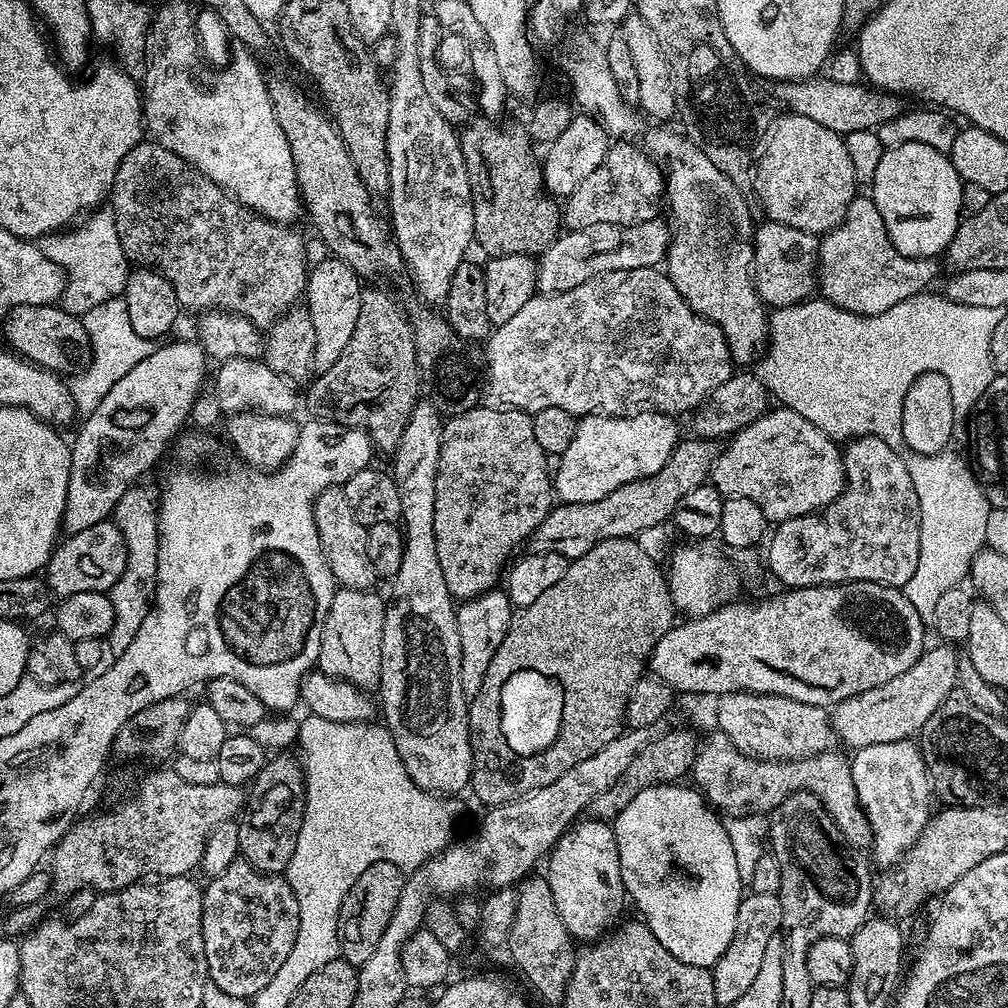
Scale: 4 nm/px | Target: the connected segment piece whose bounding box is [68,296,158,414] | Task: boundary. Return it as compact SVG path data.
M115 296L110 298L110 302L94 306L82 319L92 347L92 355L84 367L71 377L68 393L72 395L77 413L87 414L96 409L98 402L102 402L106 394L110 394L114 382L130 374L130 370L134 370L134 366L138 366L138 362L150 355L158 344L156 340L147 340L145 336L138 334L138 330L134 330L130 322L130 310L123 296Z

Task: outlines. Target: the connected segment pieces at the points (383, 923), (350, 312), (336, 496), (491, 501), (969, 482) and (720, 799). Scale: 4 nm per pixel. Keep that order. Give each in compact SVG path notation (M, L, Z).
M374 862L374 866L369 866L358 877L358 882L350 886L350 894L346 894L340 907L336 935L340 940L340 956L346 962L359 966L374 954L382 934L386 934L386 926L390 926L390 916L398 906L405 879L405 873L400 872L394 862Z
M327 258L321 264L313 263L308 273L308 287L306 289L306 311L314 326L315 345L312 369L319 374L330 369L342 355L342 350L353 337L357 325L360 295L362 291L362 277L346 262L335 258Z
M337 486L322 490L322 494L318 494L318 498L313 502L312 509L314 510L314 526L318 526L318 542L322 542L322 550L326 554L326 562L334 574L337 585L350 590L369 591L375 585L372 583L377 583L378 577L374 570L374 562L370 560L370 554L366 548L368 529L365 525L359 524L352 516L350 502L346 502L346 494L343 487Z
M477 406L468 412L463 412L451 417L445 423L442 430L442 446L438 454L438 474L434 482L434 538L438 542L438 562L442 562L442 574L446 574L446 586L450 594L460 602L472 600L475 596L481 596L484 592L491 592L501 583L510 561L513 559L512 551L520 543L531 541L532 535L542 526L544 519L554 507L554 476L550 471L550 457L548 453L538 446L534 438L534 422L532 416L523 412L521 408L506 408L503 406Z
M952 451L935 452L933 456L912 454L907 457L910 482L914 482L914 494L918 494L920 507L920 553L918 570L914 570L914 575L910 582L904 584L902 591L910 606L914 606L925 622L934 618L934 605L942 594L946 594L946 590L965 583L973 558L984 551L988 542L988 499L976 481L971 463L963 455L960 457Z
M713 731L708 741L699 745L696 761L692 763L690 780L717 813L729 816L764 816L770 814L790 794L809 792L822 802L844 839L857 850L871 845L872 828L860 804L854 786L852 766L836 750L819 752L805 760L758 760L736 749L736 744L722 731Z

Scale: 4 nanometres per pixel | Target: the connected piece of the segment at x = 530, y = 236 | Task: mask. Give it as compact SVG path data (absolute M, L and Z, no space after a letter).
M476 118L459 133L470 179L471 205L474 206L473 239L489 259L508 254L526 254L534 258L544 253L561 235L563 207L557 199L543 195L543 163L538 154L536 156L528 149L530 139L527 127L496 128L496 124L497 121L492 118Z

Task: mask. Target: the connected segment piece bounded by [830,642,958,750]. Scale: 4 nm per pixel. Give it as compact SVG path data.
M947 643L937 645L925 650L906 674L898 674L898 678L890 678L890 682L874 686L874 690L854 694L835 704L830 712L835 739L849 744L852 750L878 742L912 740L926 726L930 714L934 714L957 687L958 653Z

